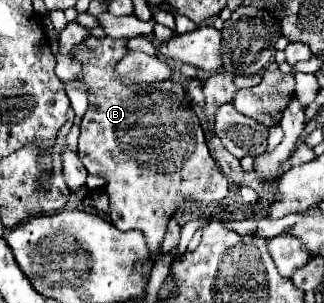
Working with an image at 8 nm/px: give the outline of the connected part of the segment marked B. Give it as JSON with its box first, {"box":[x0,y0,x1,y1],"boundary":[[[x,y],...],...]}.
{"box":[74,38,228,262],"boundary":[[[94,38],[80,42],[74,50],[74,56],[82,64],[80,80],[90,86],[90,108],[86,110],[80,124],[80,140],[78,152],[80,160],[86,166],[88,174],[102,176],[106,182],[106,194],[110,196],[111,223],[121,231],[142,230],[150,260],[158,262],[162,240],[166,234],[166,224],[170,220],[168,214],[174,214],[178,204],[184,198],[194,198],[198,202],[220,202],[228,196],[228,180],[212,160],[208,146],[204,142],[204,132],[200,128],[198,116],[190,108],[190,102],[184,94],[184,86],[176,80],[164,80],[156,84],[138,84],[138,86],[122,86],[114,74],[116,62],[126,54],[126,40],[114,38]]]}

